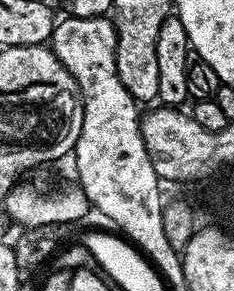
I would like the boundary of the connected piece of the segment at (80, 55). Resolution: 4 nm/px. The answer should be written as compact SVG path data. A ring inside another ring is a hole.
M64 16L64 19L57 21L52 28L52 36L50 39L50 49L52 49L58 58L58 60L66 68L66 72L70 72L70 76L74 76L74 80L78 84L80 89L80 99L84 101L84 111L82 112L82 132L78 136L76 141L76 148L74 151L74 159L76 158L76 174L78 179L78 185L81 190L84 191L84 195L88 197L88 205L93 211L96 210L100 214L105 214L114 225L120 226L119 233L123 235L127 241L131 242L153 266L158 267L163 262L166 264L168 272L174 272L179 269L180 261L182 258L181 251L170 248L170 240L166 240L166 232L162 232L162 197L160 198L160 186L162 187L161 178L154 172L154 164L152 163L152 157L146 152L146 144L144 143L144 137L140 132L140 120L142 117L141 111L138 109L138 103L132 98L130 92L122 86L121 80L116 75L115 70L115 28L113 26L113 19L105 16L102 18L73 18L71 16Z

